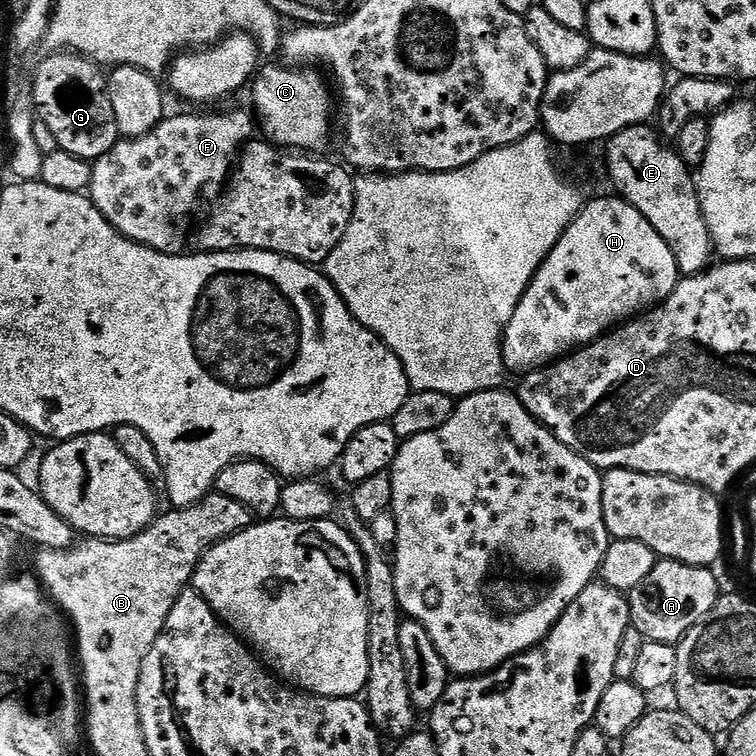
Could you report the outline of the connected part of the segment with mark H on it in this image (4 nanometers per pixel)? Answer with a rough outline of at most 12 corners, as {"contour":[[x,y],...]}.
{"contour":[[619,195],[589,199],[504,331],[527,374],[655,308],[682,273]]}

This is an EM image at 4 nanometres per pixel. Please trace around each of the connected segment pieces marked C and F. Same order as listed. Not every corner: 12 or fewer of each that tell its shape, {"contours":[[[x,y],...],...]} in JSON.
{"contours":[[[308,66],[265,67],[252,100],[285,150],[323,153],[329,81]],[[253,113],[169,115],[92,164],[87,195],[126,238],[183,253],[204,188]]]}

